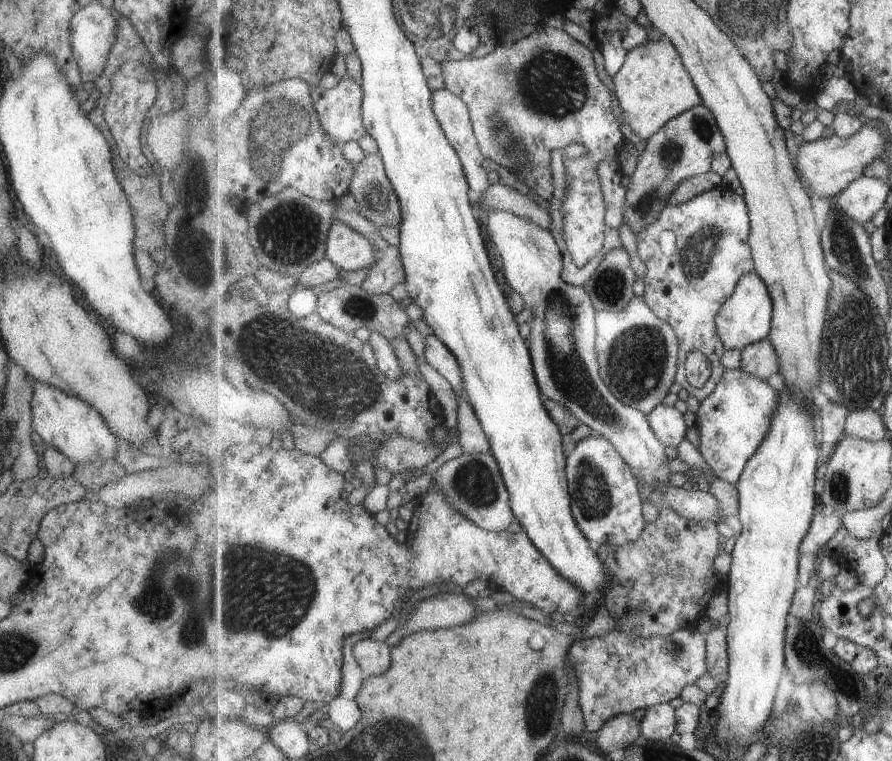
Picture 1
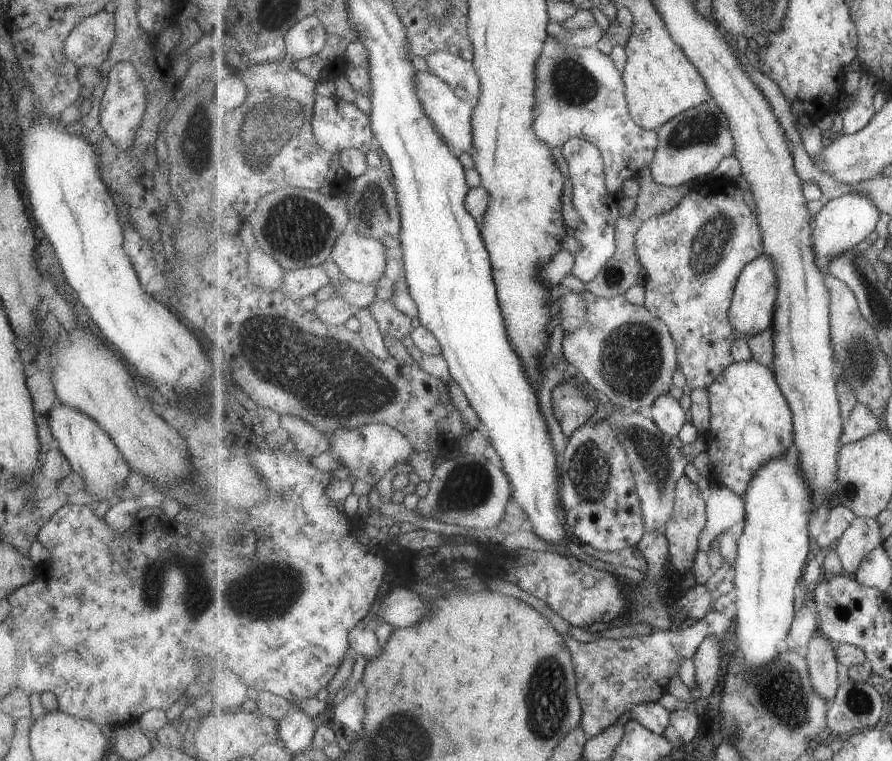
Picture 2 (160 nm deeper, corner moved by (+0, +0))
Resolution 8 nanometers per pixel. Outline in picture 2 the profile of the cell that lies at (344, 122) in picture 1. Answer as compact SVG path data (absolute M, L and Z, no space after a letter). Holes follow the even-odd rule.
M317 95L312 126L319 146L326 151L340 155L345 149L354 148L367 154L373 149L371 138L374 130L371 127L370 116L361 112L355 103L347 102L336 95L332 97Z

